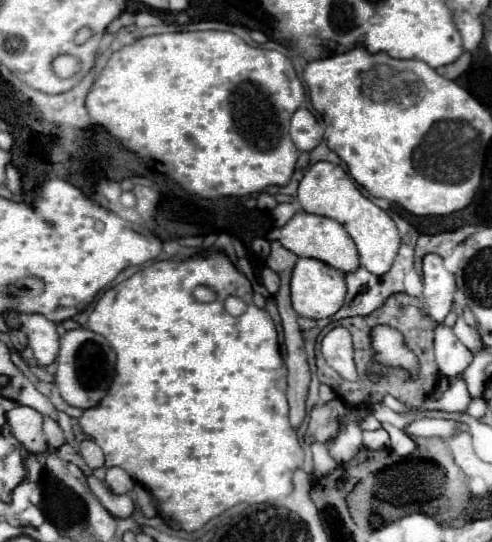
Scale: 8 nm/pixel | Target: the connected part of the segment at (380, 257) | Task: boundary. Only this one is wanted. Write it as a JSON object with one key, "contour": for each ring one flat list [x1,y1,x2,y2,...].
{"contour":[[331,162,313,164,299,182,297,202,309,214,327,216,341,222,359,250,361,266,365,266,369,272,385,274,391,268,401,242,397,226,387,212,383,212,367,196,361,194,355,180,341,166]]}

